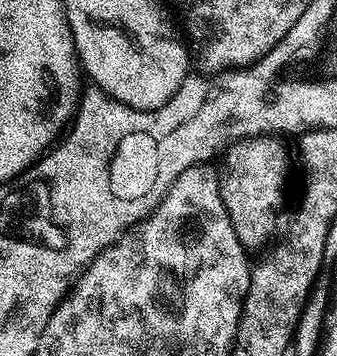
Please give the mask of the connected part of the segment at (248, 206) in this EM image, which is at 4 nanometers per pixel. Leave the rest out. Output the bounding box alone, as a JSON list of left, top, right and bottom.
[220,136,288,248]

